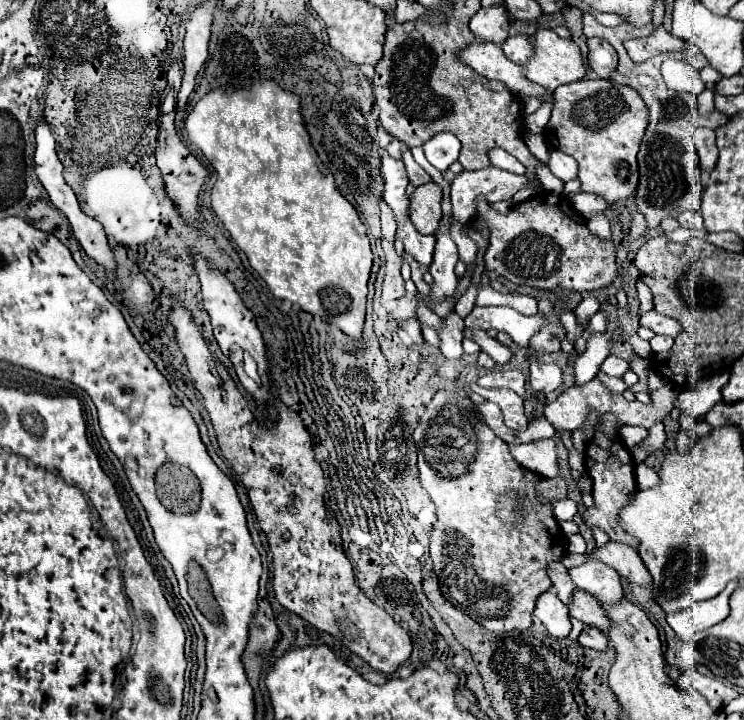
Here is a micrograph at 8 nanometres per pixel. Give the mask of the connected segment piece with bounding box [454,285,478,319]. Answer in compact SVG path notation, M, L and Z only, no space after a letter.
M470 285L470 287L468 287L468 291L466 291L466 293L464 293L464 295L458 299L458 303L456 303L456 307L454 307L454 309L456 309L456 313L458 313L462 319L464 319L464 317L466 317L466 315L468 315L468 313L474 309L476 289L478 289L476 285Z

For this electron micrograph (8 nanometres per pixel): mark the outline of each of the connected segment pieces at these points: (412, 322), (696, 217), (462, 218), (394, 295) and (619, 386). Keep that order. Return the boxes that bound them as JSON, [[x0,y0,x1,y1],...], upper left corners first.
[[402,319,424,345],[680,211,704,231],[450,167,536,227],[382,241,404,301],[596,373,628,395]]

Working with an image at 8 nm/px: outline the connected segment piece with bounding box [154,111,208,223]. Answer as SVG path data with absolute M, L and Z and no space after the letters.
M176 111L171 113L162 113L158 119L156 119L156 125L160 129L158 133L158 145L156 145L156 161L158 161L158 167L162 171L162 177L164 177L164 183L166 183L166 193L168 197L178 205L178 211L180 215L184 217L184 221L200 221L200 213L196 209L196 199L198 199L198 191L202 187L202 183L208 179L208 171L204 169L204 165L180 143L180 137L175 128L175 115Z

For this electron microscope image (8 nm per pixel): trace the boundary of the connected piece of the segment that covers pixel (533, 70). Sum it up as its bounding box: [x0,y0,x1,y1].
[526,29,588,93]

